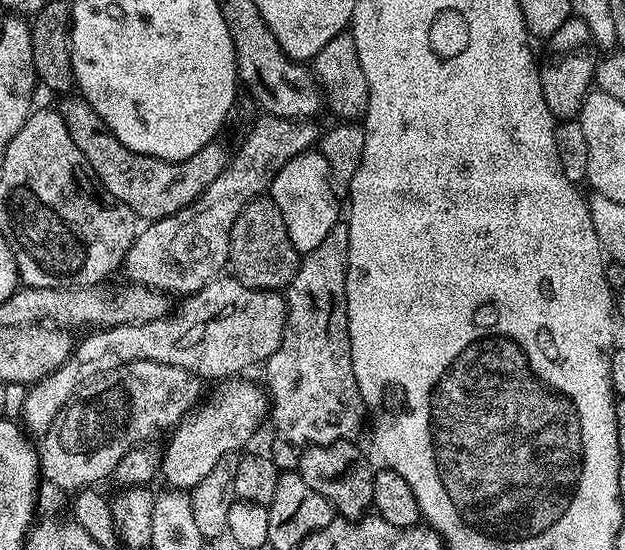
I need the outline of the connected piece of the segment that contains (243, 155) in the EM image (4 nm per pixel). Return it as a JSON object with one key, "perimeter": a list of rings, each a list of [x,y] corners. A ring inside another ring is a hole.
{"perimeter":[[[267,113],[261,114],[261,119],[257,121],[252,127],[252,132],[244,139],[244,144],[241,145],[237,151],[234,151],[235,158],[229,162],[227,169],[218,176],[218,178],[213,181],[210,186],[204,190],[204,194],[196,200],[193,206],[185,208],[180,212],[179,215],[168,215],[165,219],[158,219],[147,224],[148,227],[137,234],[136,240],[130,245],[130,249],[126,253],[124,262],[122,264],[122,275],[125,275],[127,282],[132,285],[139,285],[141,287],[151,287],[153,291],[162,291],[167,293],[169,296],[175,297],[175,295],[180,295],[179,297],[187,297],[189,295],[196,294],[207,285],[210,281],[221,278],[222,272],[220,271],[229,266],[230,260],[228,254],[230,253],[230,233],[232,232],[232,226],[234,221],[238,221],[238,213],[242,213],[242,209],[246,205],[250,205],[250,201],[261,198],[271,188],[274,177],[278,173],[278,169],[282,169],[282,165],[286,165],[286,161],[290,161],[290,157],[298,157],[298,153],[309,150],[317,142],[318,130],[316,131],[315,122],[312,121],[301,121],[298,119],[283,119],[277,115],[269,115]]]}

